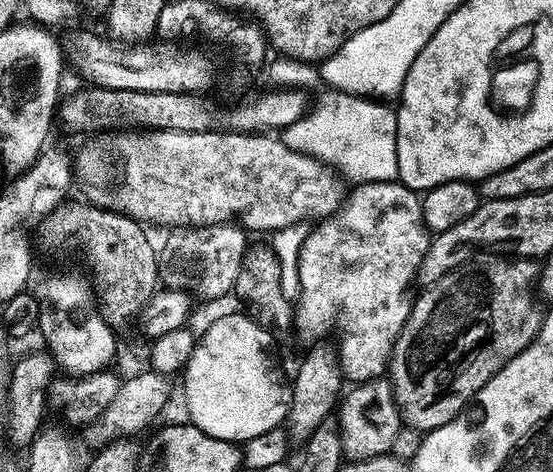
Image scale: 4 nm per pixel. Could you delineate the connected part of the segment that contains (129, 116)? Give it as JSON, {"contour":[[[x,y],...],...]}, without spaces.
{"contour":[[[91,86],[79,90],[62,99],[57,107],[58,125],[63,125],[71,134],[90,135],[92,132],[140,132],[148,130],[180,130],[181,132],[205,132],[206,130],[222,130],[224,132],[281,132],[289,124],[296,122],[309,109],[309,98],[302,94],[299,88],[271,88],[268,94],[263,94],[252,106],[235,106],[227,110],[219,118],[219,110],[202,93],[182,94],[181,92],[141,92],[140,90],[103,90],[100,86]]]}

